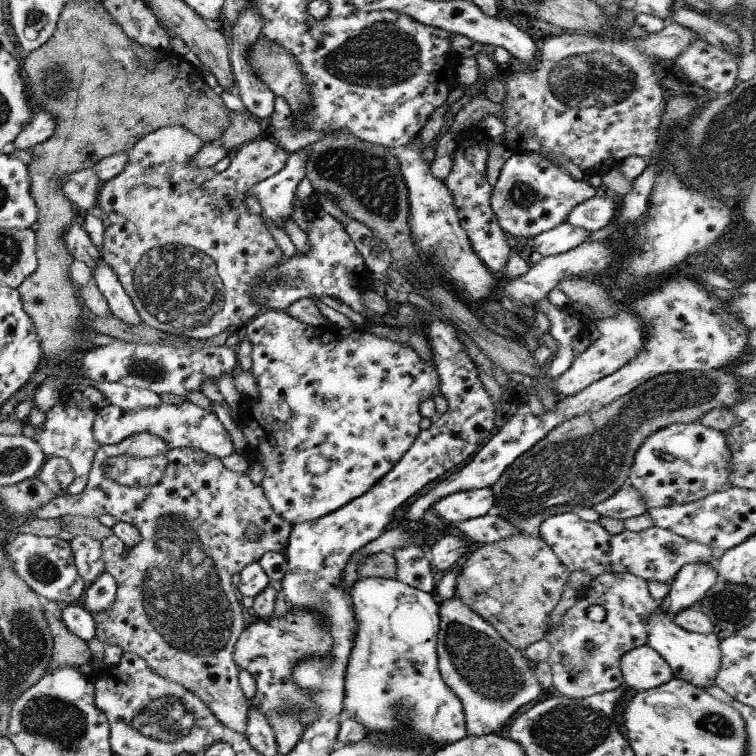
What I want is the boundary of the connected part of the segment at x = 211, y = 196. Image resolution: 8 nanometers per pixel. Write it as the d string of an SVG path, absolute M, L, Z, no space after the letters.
M181 126L162 127L144 135L128 152L126 166L110 180L102 184L97 194L97 216L102 220L104 226L104 240L101 245L101 258L114 271L118 277L122 288L131 298L134 308L138 311L140 318L148 326L161 330L168 334L181 335L183 338L212 338L215 334L220 334L225 330L241 331L249 321L263 311L263 306L259 305L253 295L255 287L259 284L259 279L269 269L276 269L287 258L282 253L280 246L268 231L264 223L263 214L254 214L245 203L249 190L262 182L264 179L274 176L285 167L289 153L267 134L260 138L246 143L231 155L231 163L223 172L215 172L212 167L199 167L193 160L200 152L205 142L193 132Z

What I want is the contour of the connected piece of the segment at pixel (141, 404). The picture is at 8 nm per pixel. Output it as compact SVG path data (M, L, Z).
M93 383L104 394L112 405L124 408L124 410L140 410L146 406L160 406L159 394L144 389L129 387L122 383Z

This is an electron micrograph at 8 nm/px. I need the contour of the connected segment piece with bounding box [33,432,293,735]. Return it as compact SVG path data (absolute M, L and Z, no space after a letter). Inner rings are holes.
M140 432L140 434L132 434L130 438L122 440L115 445L100 445L100 448L96 451L91 471L85 486L85 490L77 495L62 495L59 497L54 497L46 506L43 506L39 511L36 511L33 518L38 519L57 519L64 518L68 516L79 516L79 517L94 517L98 519L102 514L111 514L118 521L126 522L131 524L138 530L140 534L140 540L130 547L130 550L126 550L126 546L118 536L111 534L104 538L101 543L101 555L102 560L105 562L105 570L108 571L117 582L117 593L115 599L113 600L112 606L109 609L104 609L101 611L92 611L92 616L94 622L96 623L95 636L100 641L104 642L106 645L116 645L122 649L123 653L132 653L139 656L147 665L152 672L157 675L161 675L167 681L178 682L182 686L186 687L192 694L195 694L202 702L206 703L206 706L211 710L211 713L224 725L240 734L244 735L248 724L248 712L249 712L249 700L244 695L242 689L238 685L238 673L240 669L238 665L234 662L234 649L236 641L240 636L240 633L244 630L246 622L244 622L244 612L242 611L242 604L240 601L240 595L238 589L233 588L231 584L231 578L233 574L238 574L247 564L259 561L266 552L278 552L280 554L286 555L286 547L288 546L288 541L293 529L286 520L282 520L274 509L272 505L266 500L264 496L264 491L261 485L254 484L248 473L237 473L229 470L224 466L220 458L206 454L203 450L196 448L168 448L166 442L150 432ZM113 456L133 456L140 458L152 458L155 456L162 456L166 458L166 468L164 470L164 476L158 484L154 486L142 486L142 487L132 487L132 486L122 486L114 480L110 480L105 477L103 471L103 462L108 457ZM248 524L254 524L262 530L262 536L260 540L250 540L246 536L246 528Z

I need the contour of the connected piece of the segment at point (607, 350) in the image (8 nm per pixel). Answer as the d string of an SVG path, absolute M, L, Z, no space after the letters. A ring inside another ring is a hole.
M619 311L618 314L607 319L596 321L600 337L583 352L578 354L572 362L572 366L550 383L550 388L558 394L559 398L574 396L578 392L588 388L592 382L598 382L610 374L614 374L623 368L630 360L638 356L638 352L644 346L644 328L641 322L632 312Z

